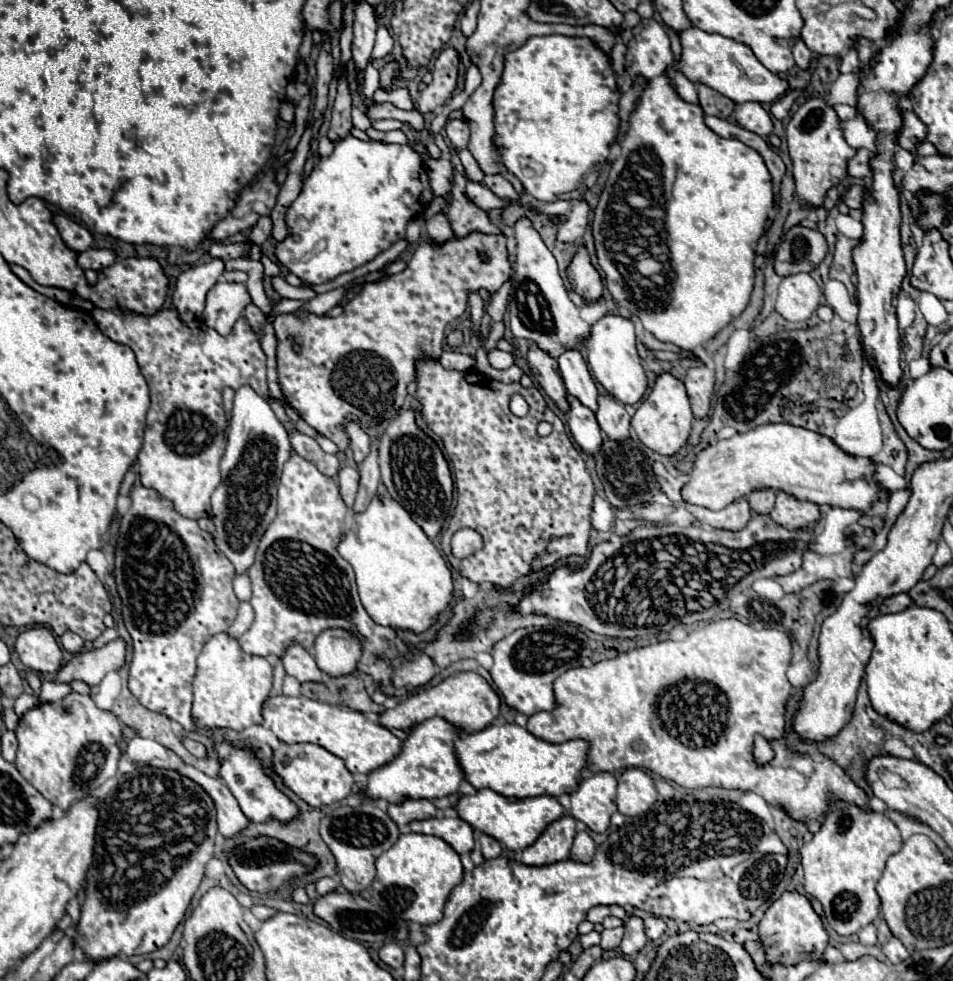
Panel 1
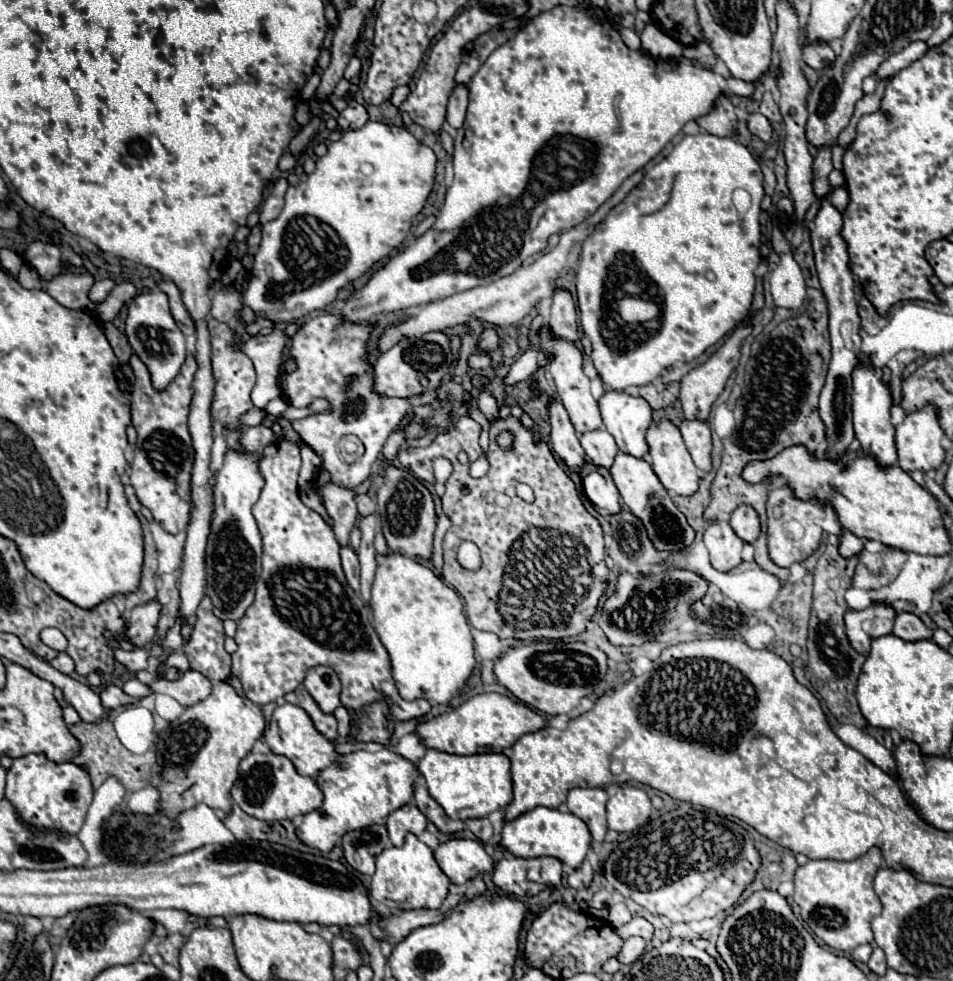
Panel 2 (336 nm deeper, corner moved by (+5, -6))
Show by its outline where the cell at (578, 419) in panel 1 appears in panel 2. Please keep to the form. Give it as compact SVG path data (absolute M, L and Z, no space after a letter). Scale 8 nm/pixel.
M585 462L579 474L581 474L587 498L601 512L601 516L613 516L621 512L623 506L619 502L619 492L617 492L617 486L613 484L609 470L589 468L589 462Z

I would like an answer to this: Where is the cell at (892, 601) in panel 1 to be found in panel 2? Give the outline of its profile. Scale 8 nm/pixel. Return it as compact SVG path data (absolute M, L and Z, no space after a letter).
M901 612L895 616L895 628L893 634L907 642L919 642L919 640L931 640L933 630L929 630L915 614Z

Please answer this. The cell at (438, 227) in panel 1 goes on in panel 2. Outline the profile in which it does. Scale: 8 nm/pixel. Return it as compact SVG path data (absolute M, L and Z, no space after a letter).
M481 390L481 396L479 396L477 404L479 404L479 410L485 414L485 418L489 422L495 422L499 418L499 410L497 410L495 398L489 394L489 390Z

